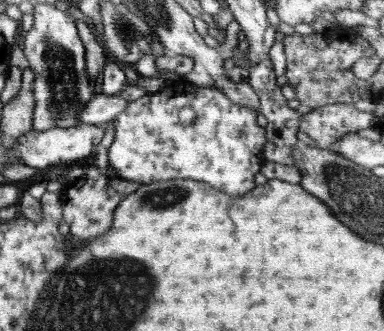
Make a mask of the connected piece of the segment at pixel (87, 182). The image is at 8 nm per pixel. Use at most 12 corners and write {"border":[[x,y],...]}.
{"border":[[93,163],[63,189],[63,217],[79,241],[111,229],[123,195]]}

